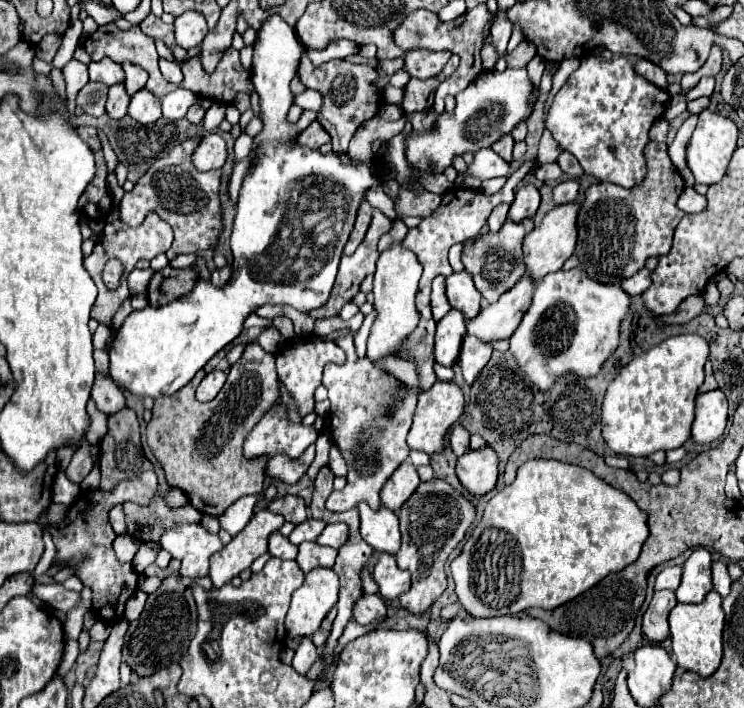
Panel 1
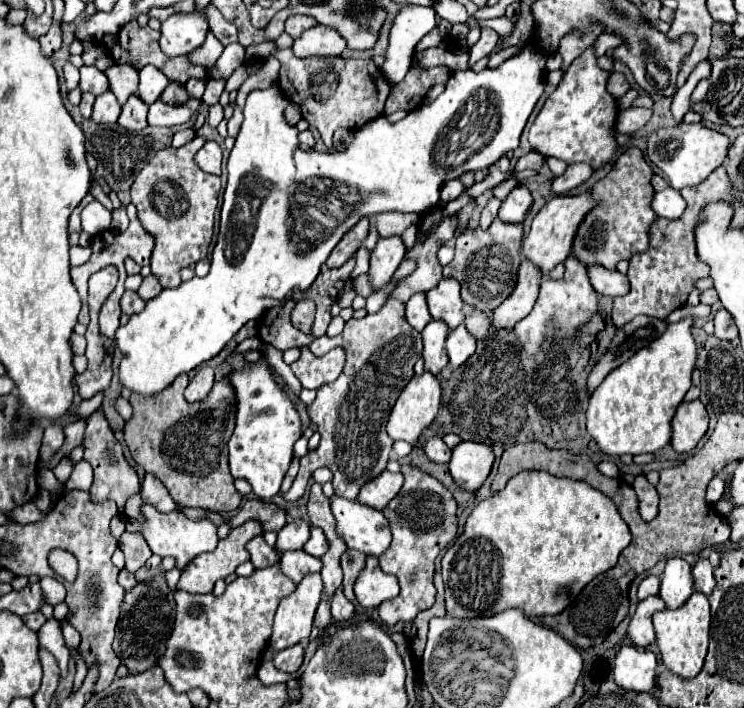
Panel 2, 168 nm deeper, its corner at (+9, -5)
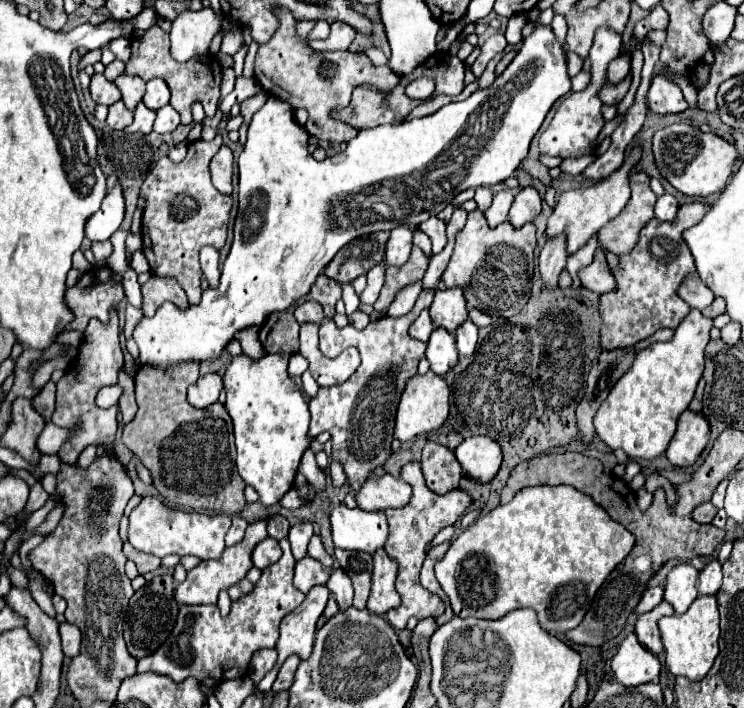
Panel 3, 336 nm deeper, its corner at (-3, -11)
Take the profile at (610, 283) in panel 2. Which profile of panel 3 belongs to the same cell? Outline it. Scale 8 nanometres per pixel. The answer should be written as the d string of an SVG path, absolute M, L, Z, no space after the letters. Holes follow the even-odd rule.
M598 250L594 254L594 262L590 266L584 266L578 272L578 276L580 276L582 286L588 288L588 290L592 290L592 292L596 292L596 294L612 290L612 284L614 284L612 274L610 274L610 268L606 264L606 258L604 258L602 250Z

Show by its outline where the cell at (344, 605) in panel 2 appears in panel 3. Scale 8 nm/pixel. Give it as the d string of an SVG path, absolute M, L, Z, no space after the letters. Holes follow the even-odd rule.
M338 568L338 570L334 570L334 572L330 574L330 578L328 578L328 582L326 582L326 588L334 594L334 598L336 598L340 610L346 610L346 608L352 606L352 594L354 594L352 582L350 582L350 578L344 574L342 568Z

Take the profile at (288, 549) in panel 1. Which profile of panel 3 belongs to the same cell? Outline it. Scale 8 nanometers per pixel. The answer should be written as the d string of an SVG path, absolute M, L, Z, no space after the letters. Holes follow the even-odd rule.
M268 536L266 540L256 544L256 548L252 552L252 562L254 562L256 568L262 570L264 566L274 564L276 560L280 560L280 556L282 556L282 552L280 552L280 546L278 546L278 540Z

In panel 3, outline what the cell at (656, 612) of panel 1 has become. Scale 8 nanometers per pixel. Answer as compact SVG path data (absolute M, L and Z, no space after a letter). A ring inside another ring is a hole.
M662 600L654 610L646 612L646 614L640 614L638 620L636 620L636 636L638 636L638 642L654 656L658 656L660 652L664 652L664 644L662 644L662 638L660 638L660 630L658 630L658 620L662 616L672 616L674 614L674 608Z

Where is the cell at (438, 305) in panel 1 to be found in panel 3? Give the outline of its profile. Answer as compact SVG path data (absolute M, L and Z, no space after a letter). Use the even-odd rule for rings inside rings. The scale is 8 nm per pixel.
M422 310L420 316L416 318L416 322L410 326L408 334L410 334L412 338L416 338L416 340L426 342L426 340L430 338L432 330L434 330L434 324L432 324L432 320L430 320L430 316L428 316L428 310Z

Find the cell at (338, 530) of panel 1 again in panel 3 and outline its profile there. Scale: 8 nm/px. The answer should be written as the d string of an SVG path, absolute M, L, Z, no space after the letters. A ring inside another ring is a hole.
M312 536L312 540L310 540L310 544L308 544L308 556L312 556L312 558L316 558L326 570L330 570L332 568L332 556L324 550L324 546L322 546L322 540L320 540L320 536Z

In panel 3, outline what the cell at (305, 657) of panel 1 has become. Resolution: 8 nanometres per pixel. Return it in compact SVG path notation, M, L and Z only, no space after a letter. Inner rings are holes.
M290 656L290 658L282 664L282 668L280 668L280 672L278 672L278 678L276 678L274 686L272 686L272 692L282 692L282 690L288 690L288 688L290 688L292 676L294 676L298 664L300 664L300 658L298 658L298 656Z

